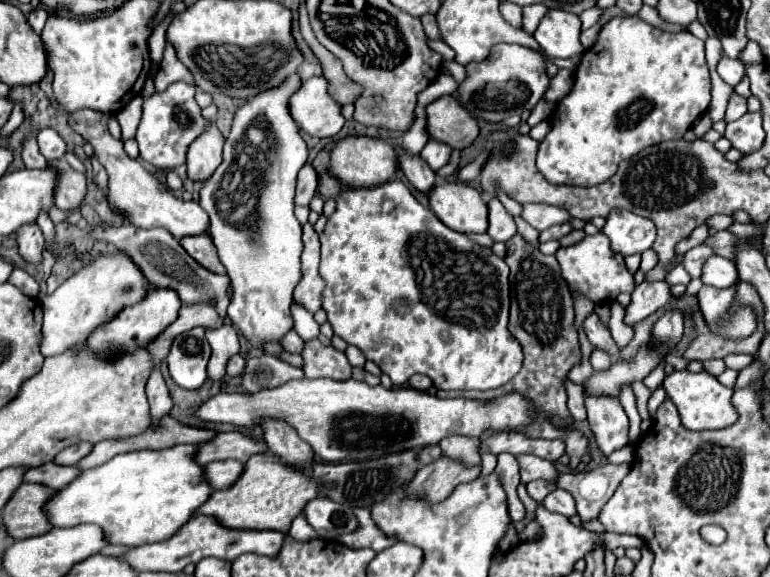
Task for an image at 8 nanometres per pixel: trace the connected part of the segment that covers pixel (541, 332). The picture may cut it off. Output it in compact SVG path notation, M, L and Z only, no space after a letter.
M514 234L506 242L504 262L510 268L510 324L508 330L520 342L524 350L524 364L520 374L516 374L502 388L488 392L474 392L474 400L490 400L504 396L508 392L526 394L540 410L538 420L526 428L530 438L560 438L566 442L566 454L570 456L570 468L576 468L580 456L588 452L588 440L582 432L574 428L558 430L548 422L548 416L568 416L566 390L562 386L568 370L582 362L582 352L578 344L578 334L574 328L574 306L570 290L560 276L560 264L554 256L544 256L538 246L526 242L520 234Z

